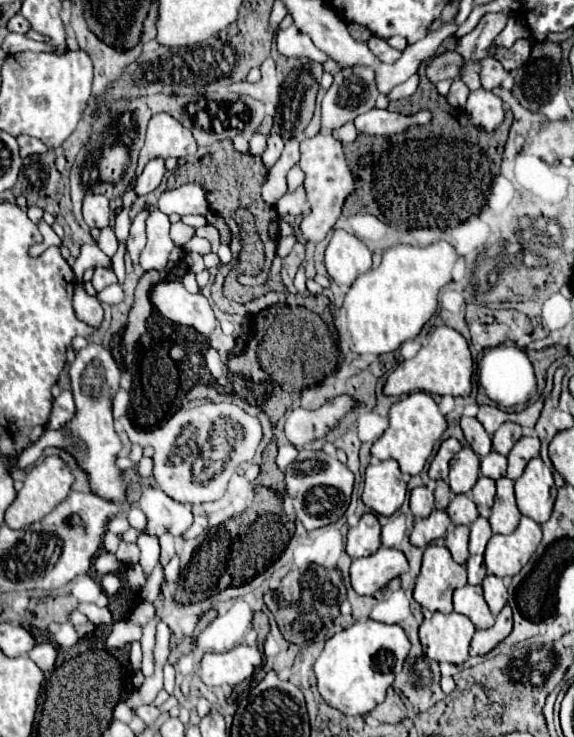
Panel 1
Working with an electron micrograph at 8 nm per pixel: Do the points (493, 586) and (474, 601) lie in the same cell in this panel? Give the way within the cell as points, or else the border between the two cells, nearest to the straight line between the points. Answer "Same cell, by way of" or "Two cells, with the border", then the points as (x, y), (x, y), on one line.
Two cells, with the border (482, 585), (484, 598), (488, 603), (490, 612), (492, 612), (492, 614), (495, 617)

